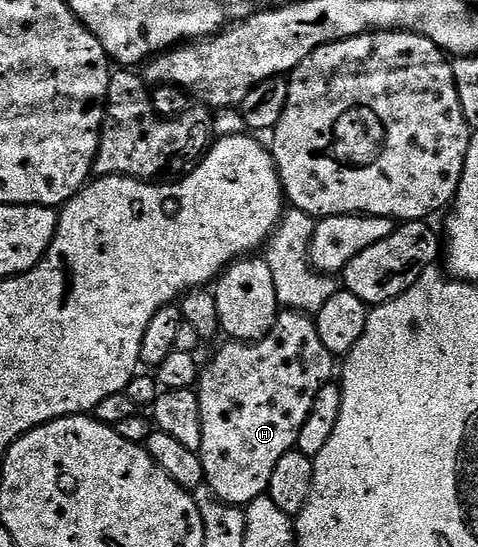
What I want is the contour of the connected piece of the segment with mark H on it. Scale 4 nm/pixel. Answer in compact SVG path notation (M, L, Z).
M281 310L280 314L276 316L276 323L270 329L270 333L266 333L264 339L228 341L225 344L225 347L205 367L203 364L202 370L198 375L198 386L195 388L195 392L202 409L202 445L198 454L202 461L205 484L212 491L212 494L223 503L243 508L267 492L270 485L270 477L274 477L274 465L278 465L278 461L282 461L282 457L286 452L296 447L298 433L310 413L314 397L322 390L324 384L333 378L332 363L334 363L334 356L328 352L326 345L322 345L322 339L318 337L315 318L311 314L297 310Z

